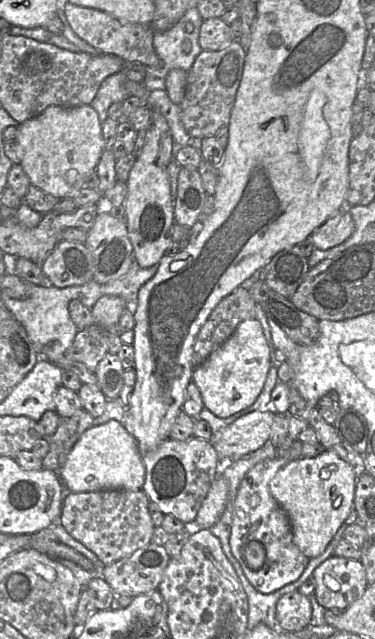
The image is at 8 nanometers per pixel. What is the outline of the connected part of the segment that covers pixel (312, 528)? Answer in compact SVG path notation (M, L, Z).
M330 450L321 451L316 457L290 461L280 469L269 484L270 493L287 513L293 531L293 540L309 559L324 552L354 508L357 477L351 465Z

